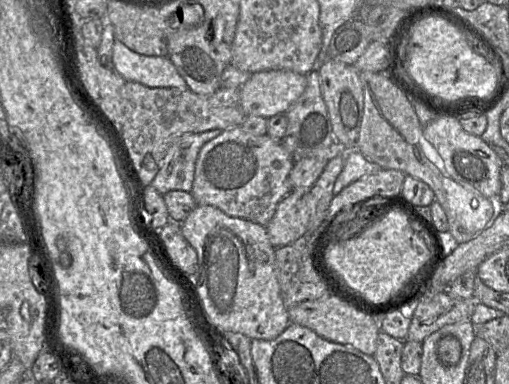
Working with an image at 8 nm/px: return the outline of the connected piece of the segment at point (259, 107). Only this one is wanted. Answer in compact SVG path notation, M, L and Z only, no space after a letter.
M267 70L253 73L240 87L240 103L246 116L269 119L285 114L303 94L307 75L291 70Z

